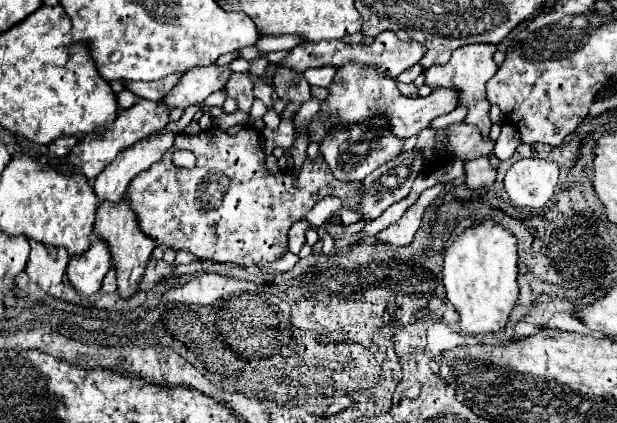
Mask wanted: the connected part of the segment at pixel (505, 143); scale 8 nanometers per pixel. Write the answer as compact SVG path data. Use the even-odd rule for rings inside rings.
M509 123L502 125L501 133L499 138L495 142L493 149L494 154L501 161L507 160L512 157L518 145L521 143L521 139L518 131L515 131L515 139L509 139Z

